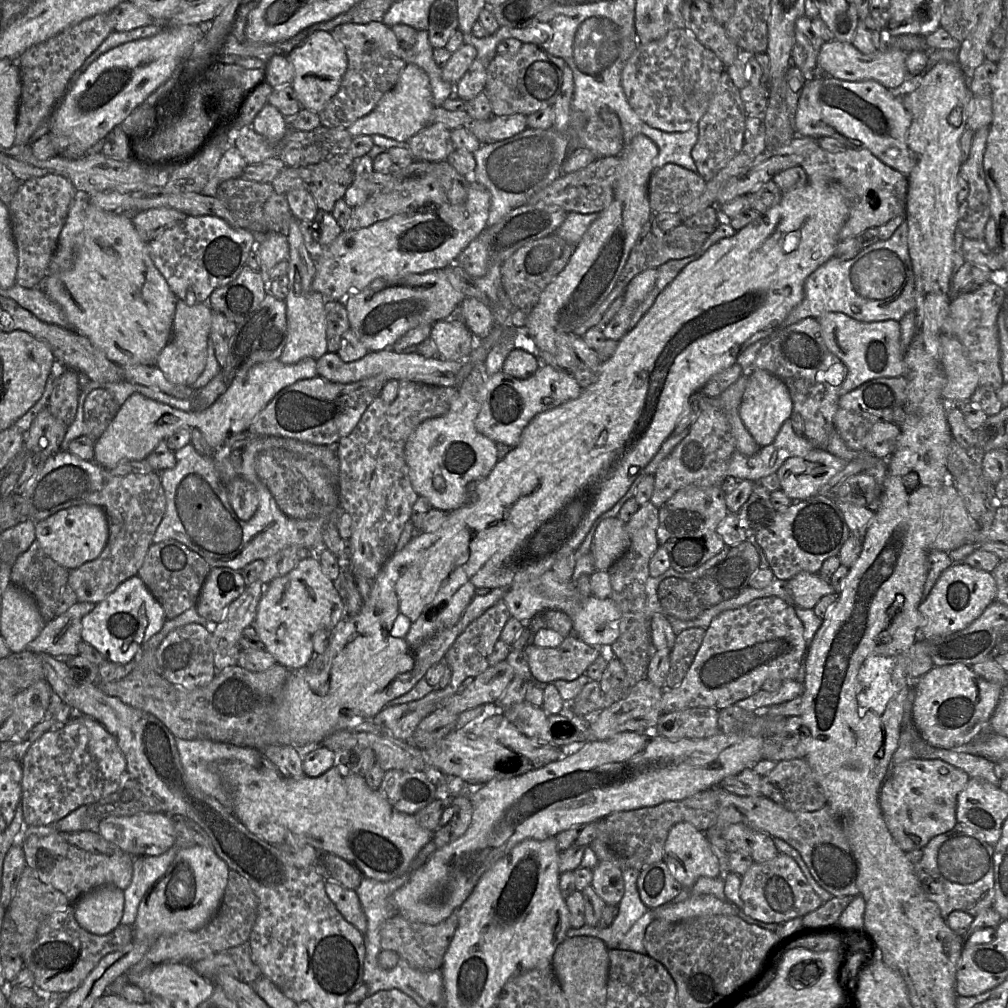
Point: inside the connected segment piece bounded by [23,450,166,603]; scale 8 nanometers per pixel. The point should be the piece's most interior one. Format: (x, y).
(134, 504)

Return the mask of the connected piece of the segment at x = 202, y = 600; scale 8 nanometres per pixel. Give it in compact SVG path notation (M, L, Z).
M228 567L211 568L201 588L196 609L206 620L218 623L228 606L246 587L240 571Z

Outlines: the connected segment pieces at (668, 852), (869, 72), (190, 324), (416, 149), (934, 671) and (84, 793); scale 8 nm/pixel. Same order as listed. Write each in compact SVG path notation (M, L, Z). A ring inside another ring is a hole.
M679 822L670 829L663 860L685 888L691 888L701 876L722 875L705 833L688 822Z
M838 40L825 42L819 52L817 63L824 73L847 81L874 80L889 90L900 87L908 78L906 58L909 52L888 46L883 51L864 54L853 43Z
M178 300L171 340L161 351L156 363L170 382L191 387L204 370L212 322L211 312L208 304L188 305Z
M431 123L412 136L405 145L415 161L443 161L455 150L451 130L442 123Z
M962 663L934 666L916 683L913 724L929 745L952 749L968 743L989 725L1004 687L989 682Z
M75 715L64 726L42 734L25 753L22 766L24 827L55 824L77 808L112 794L127 777L126 758L117 739L86 715Z

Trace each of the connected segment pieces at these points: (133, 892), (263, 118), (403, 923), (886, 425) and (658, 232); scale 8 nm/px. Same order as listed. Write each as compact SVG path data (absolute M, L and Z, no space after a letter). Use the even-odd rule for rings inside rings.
M173 846L158 856L133 857L132 879L124 890L121 924L134 925L143 896L157 880L164 876L176 853L177 847Z
M268 103L255 116L252 128L271 145L281 145L290 130L288 120Z
M454 912L448 919L436 925L414 922L395 915L387 919L382 927L381 950L398 953L400 959L405 959L412 968L423 972L440 969L458 924L458 912Z
M894 422L875 423L864 439L866 453L880 459L887 459L895 450L900 433L900 427Z
M653 213L651 218L644 224L639 238L633 246L627 262L617 279L616 285L603 301L603 303L597 308L595 313L581 326L579 326L573 333L576 335L584 336L584 334L592 327L601 326L603 329L603 327L606 326L601 325L603 315L608 310L610 305L615 301L615 299L623 296L628 283L636 275L647 269L658 268L669 260L681 259L697 253L702 248L707 238L715 231L716 226L717 224L689 227L685 223L681 223L671 230L663 231L659 228L655 219L655 214Z

